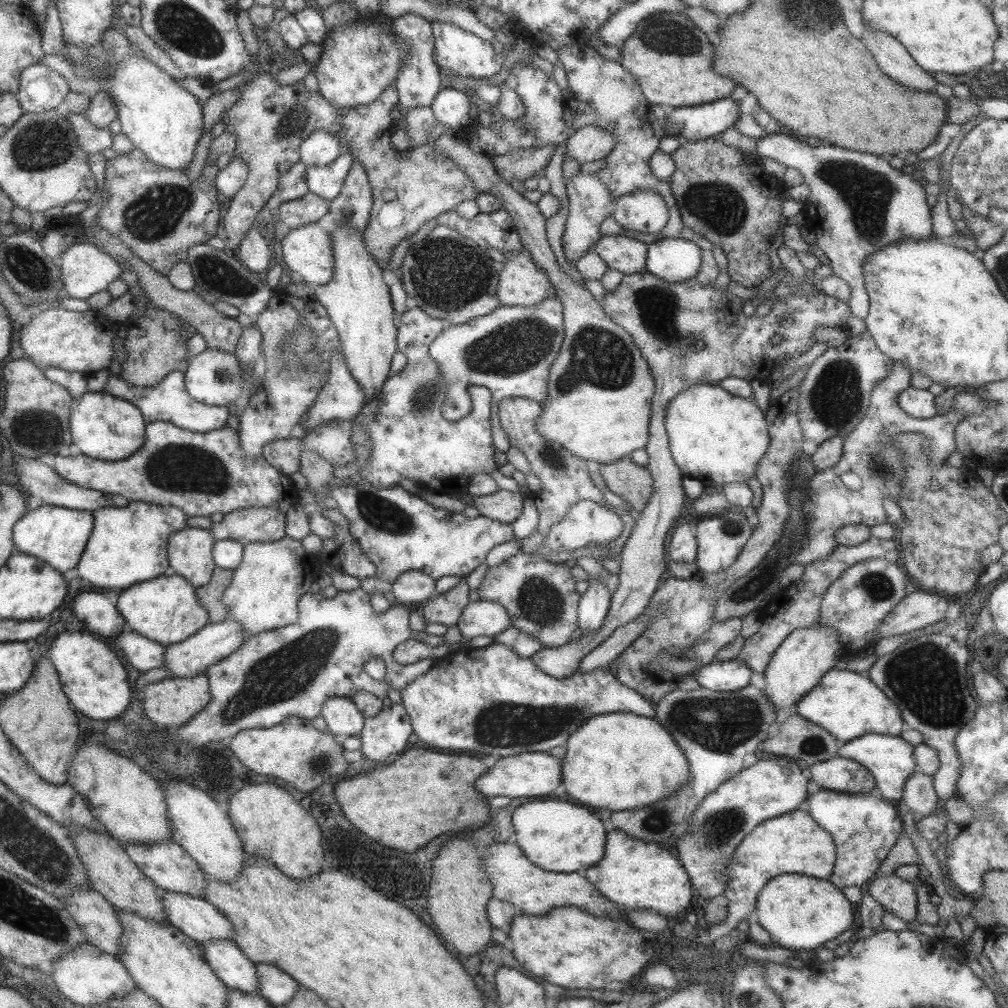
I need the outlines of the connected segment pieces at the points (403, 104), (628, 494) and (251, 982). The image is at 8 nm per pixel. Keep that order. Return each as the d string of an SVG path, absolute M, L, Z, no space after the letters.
M405 13L392 19L391 30L393 34L407 42L409 53L403 61L403 65L397 71L394 87L397 89L398 106L402 111L411 108L423 108L433 103L434 96L442 89L441 78L439 78L439 66L434 61L434 40L429 21L415 13Z
M625 456L593 467L598 469L606 488L622 498L630 512L634 515L641 512L653 491L652 478L645 466L637 465Z
M211 939L200 946L205 962L228 989L259 994L255 963L231 939Z

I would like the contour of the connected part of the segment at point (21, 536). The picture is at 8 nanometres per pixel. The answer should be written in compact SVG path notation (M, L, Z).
M31 505L12 526L11 541L15 552L35 556L60 573L75 568L93 528L93 513L60 506Z

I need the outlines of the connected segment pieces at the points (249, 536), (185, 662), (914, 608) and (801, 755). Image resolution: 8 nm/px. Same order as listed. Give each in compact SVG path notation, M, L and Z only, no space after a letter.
M251 507L232 510L209 528L215 540L247 543L276 541L285 537L285 515L273 507Z
M226 619L219 623L209 623L189 636L181 643L165 646L163 666L169 676L189 678L199 673L207 672L207 667L230 656L244 642L243 629L235 620Z
M916 590L907 594L878 625L880 638L906 634L943 621L948 597Z
M796 713L778 724L775 736L765 738L762 750L813 764L835 757L841 744L831 733Z

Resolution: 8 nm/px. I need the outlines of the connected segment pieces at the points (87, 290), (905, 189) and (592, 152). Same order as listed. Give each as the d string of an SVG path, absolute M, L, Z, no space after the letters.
M91 242L73 244L59 257L61 259L59 264L61 272L59 273L61 273L61 283L63 283L63 289L65 289L64 296L74 299L86 300L91 294L106 290L109 282L113 282L122 272L119 263L110 254L102 252Z
M771 134L756 140L756 155L760 158L772 158L777 163L797 169L803 177L803 183L809 187L809 194L803 202L802 214L805 221L802 226L815 234L816 244L829 259L833 275L844 280L851 288L851 297L847 306L851 316L865 319L868 313L868 294L863 284L863 260L873 252L889 247L902 238L928 240L935 237L931 229L930 208L925 203L925 189L913 180L911 175L891 168L883 158L871 156L865 152L851 152L837 146L823 143L812 148L799 138L794 140L785 134Z
M589 125L572 131L565 144L566 154L563 160L574 158L582 165L607 157L612 152L614 137L603 128Z

